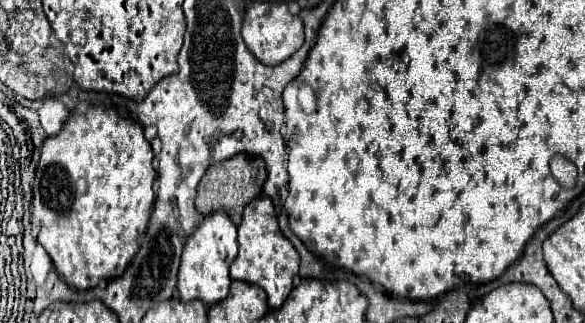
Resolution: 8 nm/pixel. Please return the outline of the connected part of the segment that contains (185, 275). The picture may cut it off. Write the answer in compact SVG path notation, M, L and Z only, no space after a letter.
M212 212L204 218L204 222L196 228L196 232L190 236L190 240L184 246L180 272L178 272L178 296L182 302L188 300L200 300L204 306L212 306L218 300L224 300L228 296L230 288L230 276L228 268L238 256L238 244L236 244L236 226L226 216L226 212Z

